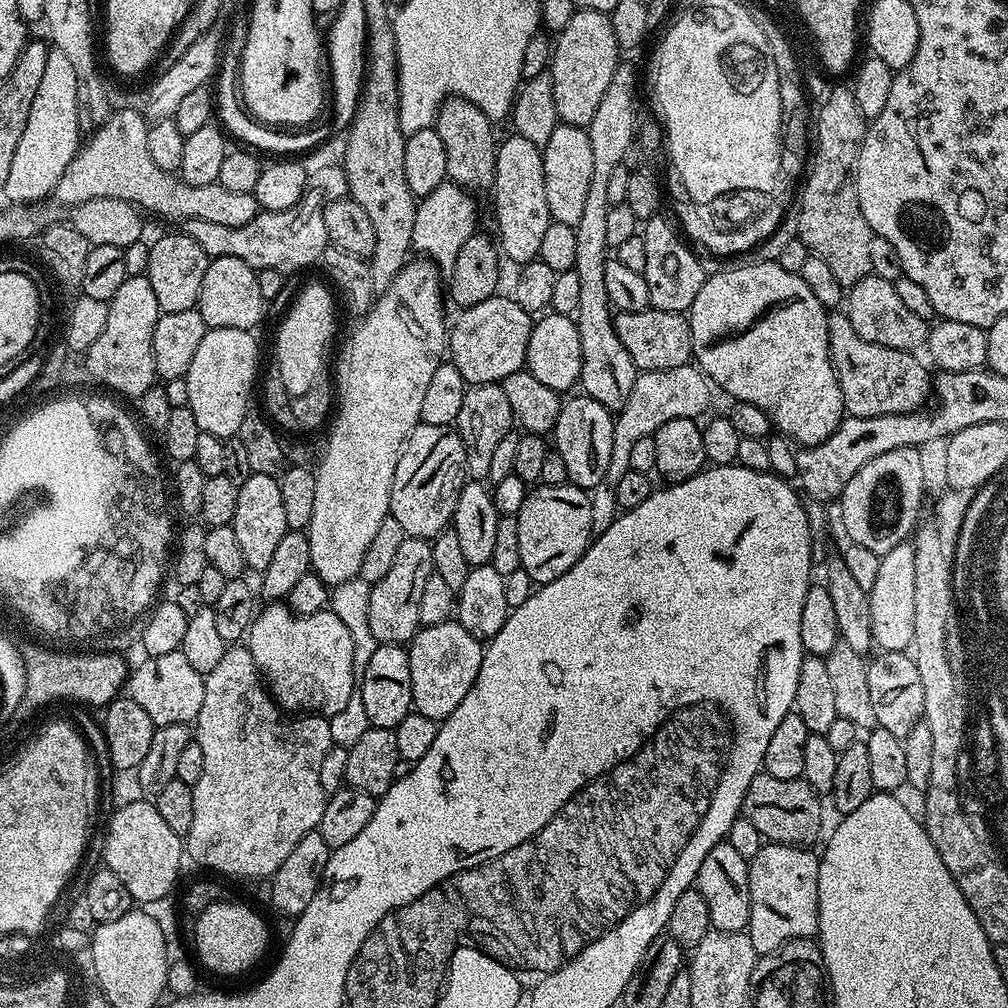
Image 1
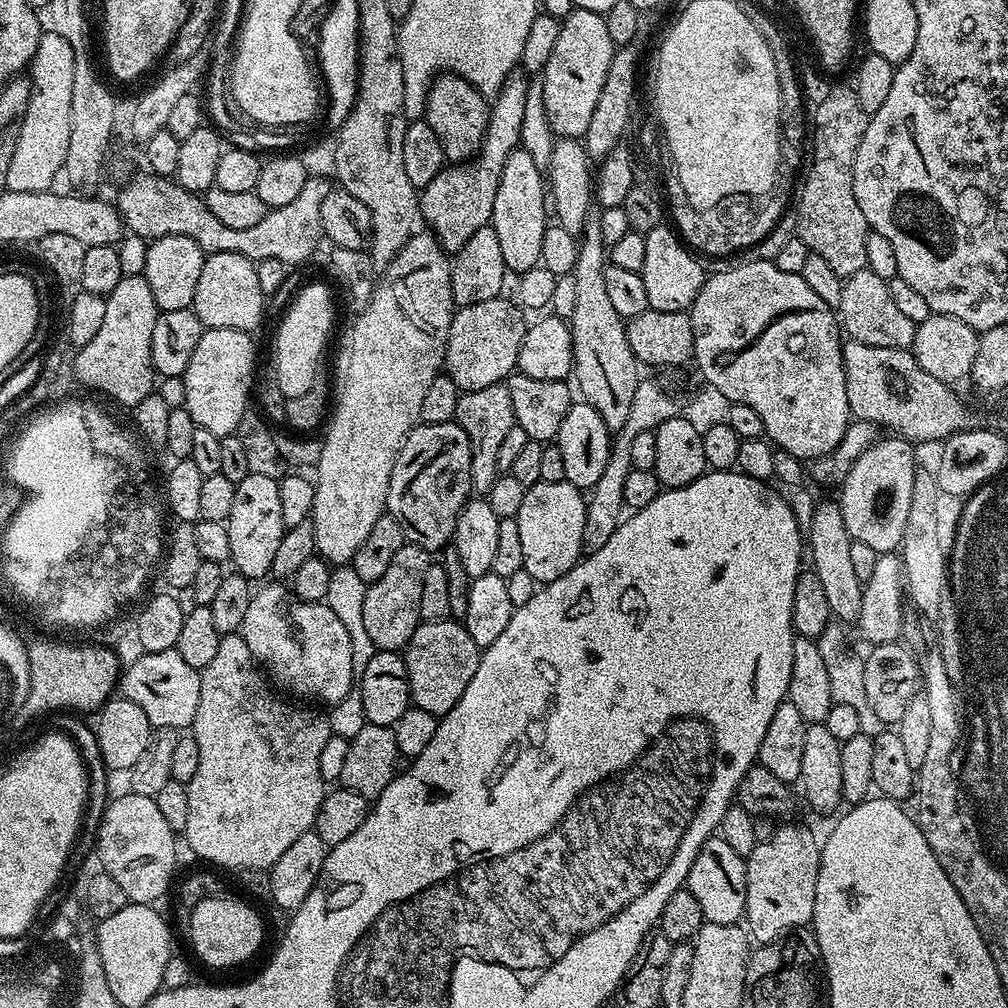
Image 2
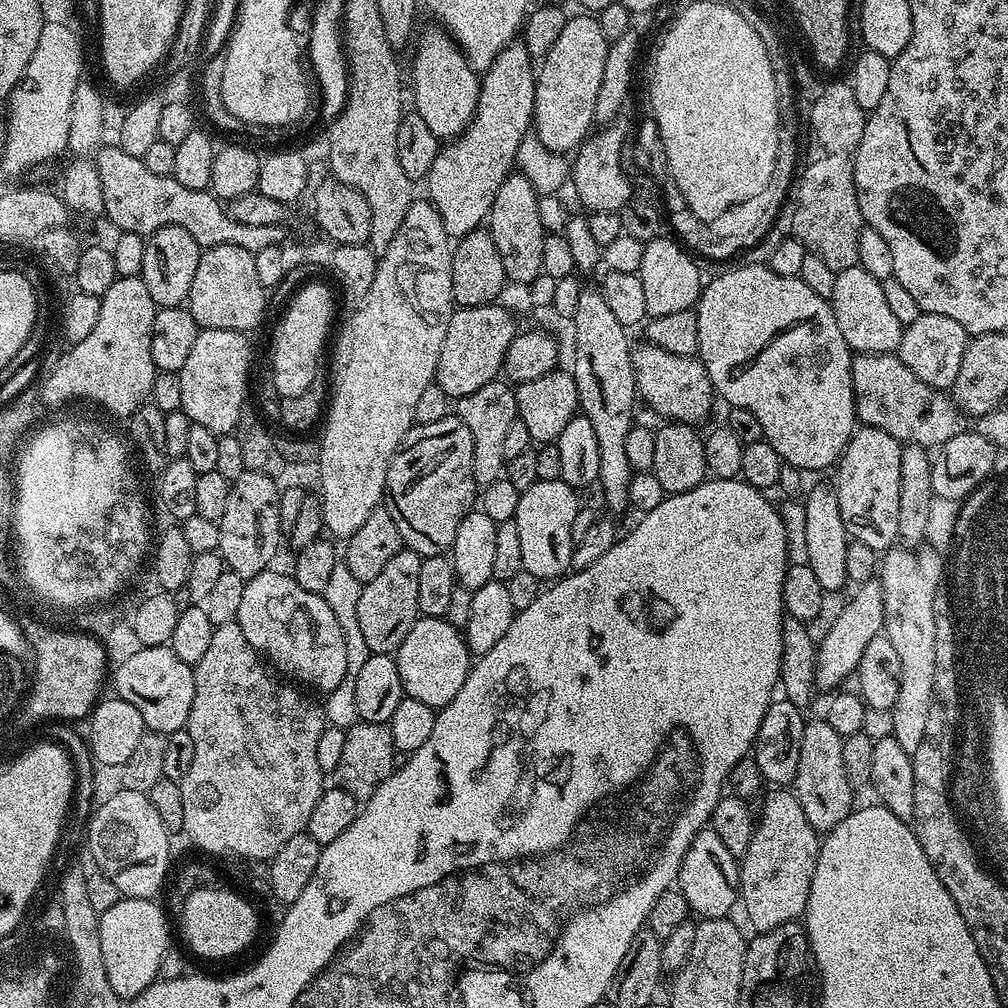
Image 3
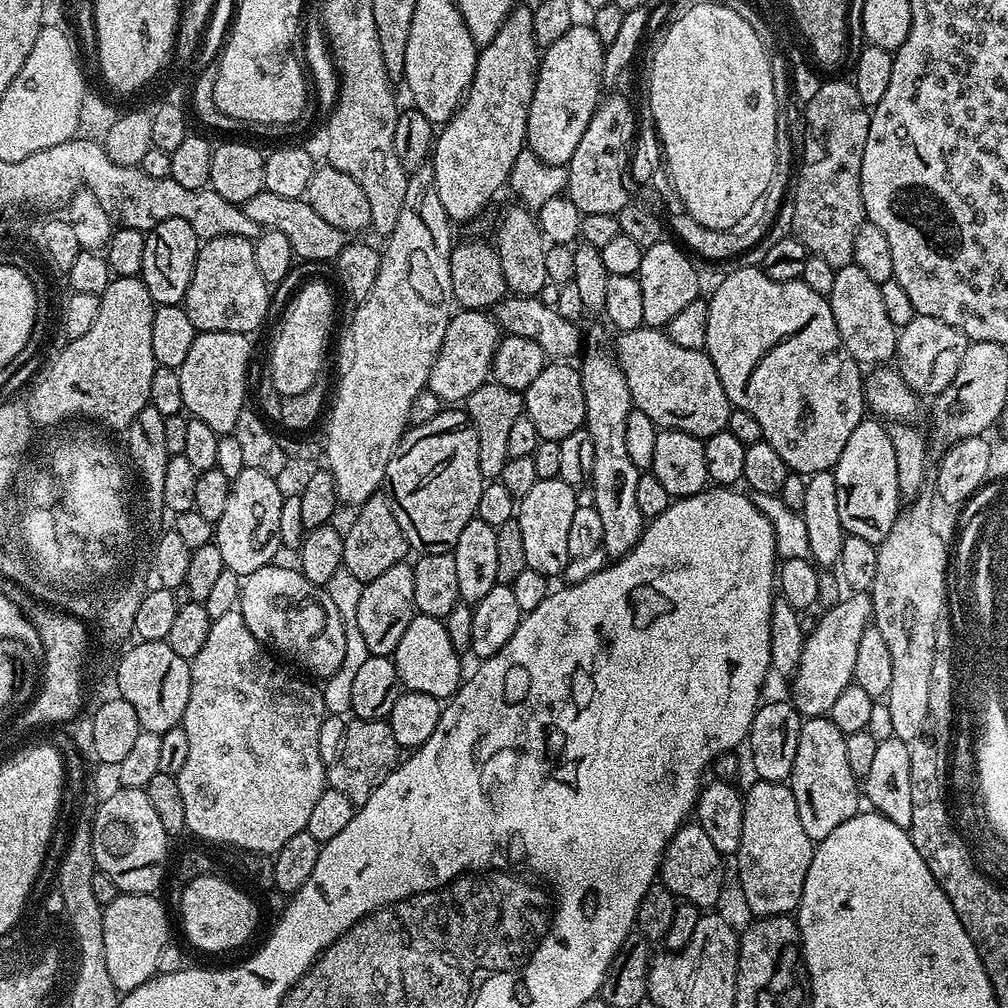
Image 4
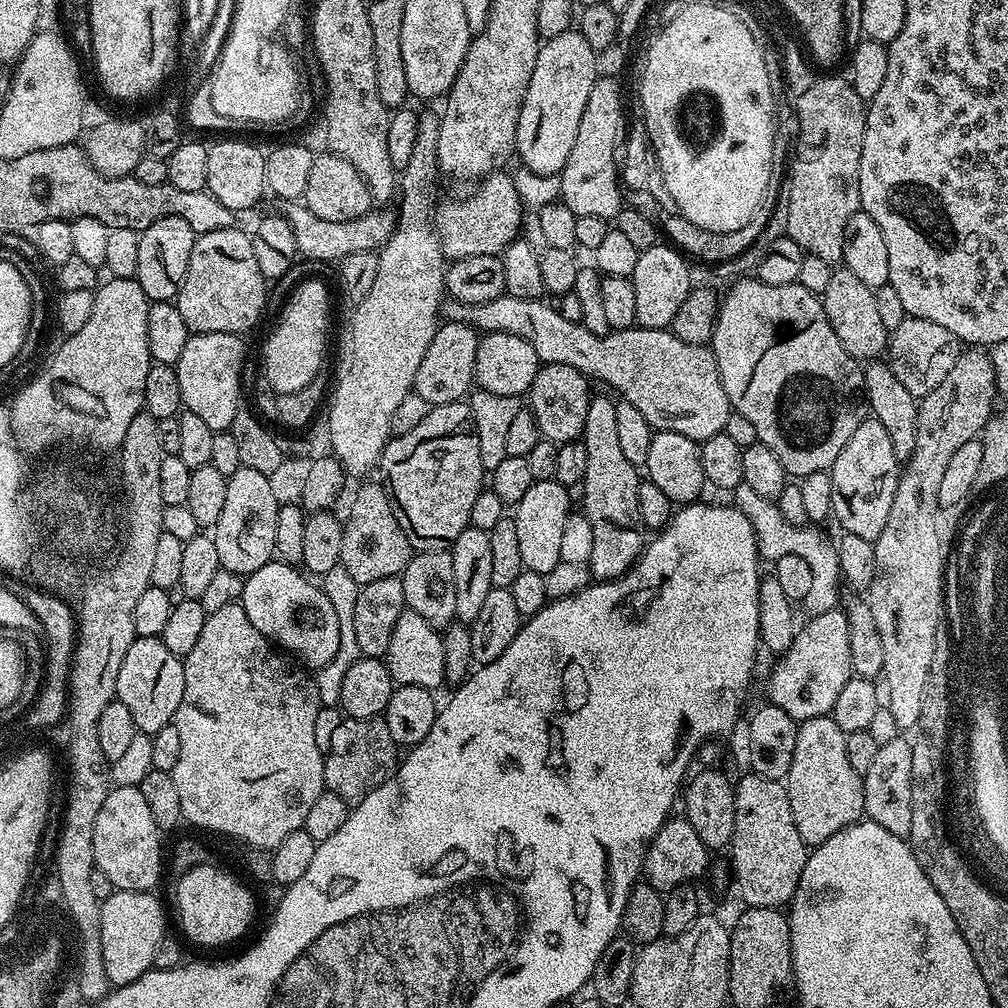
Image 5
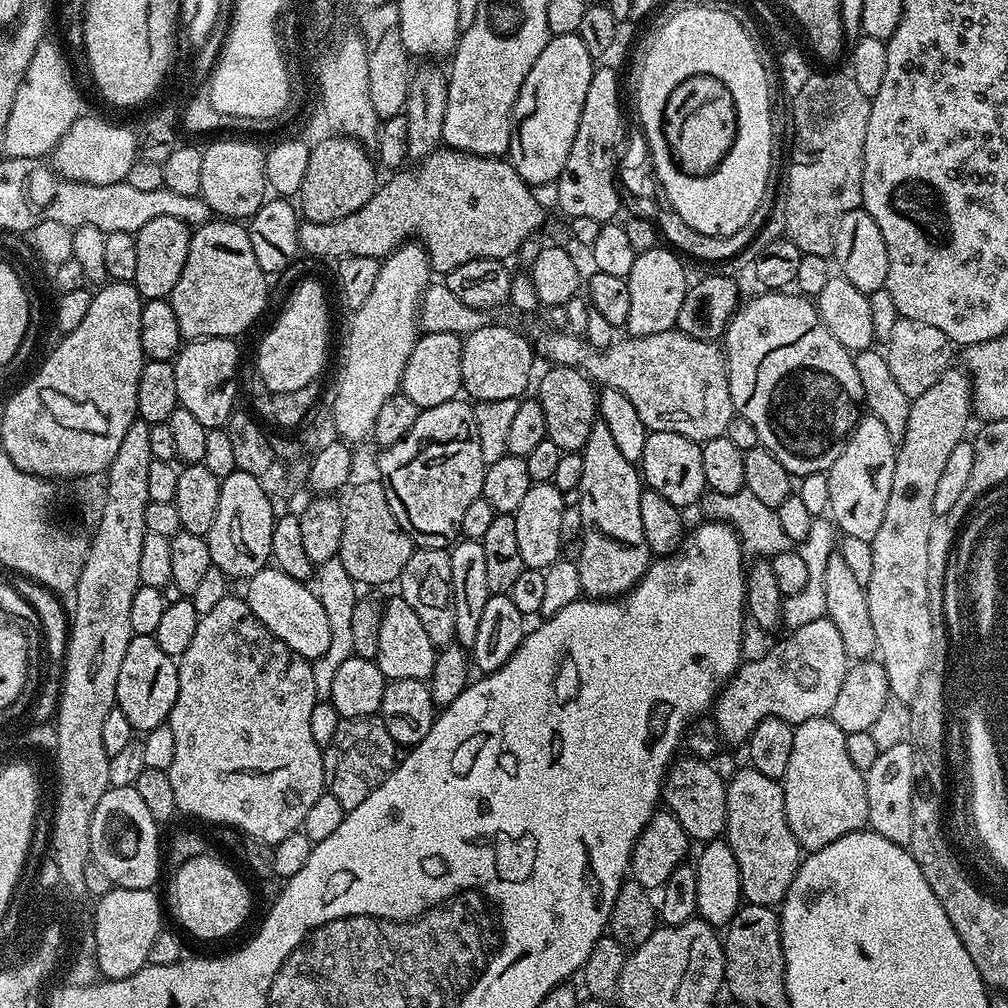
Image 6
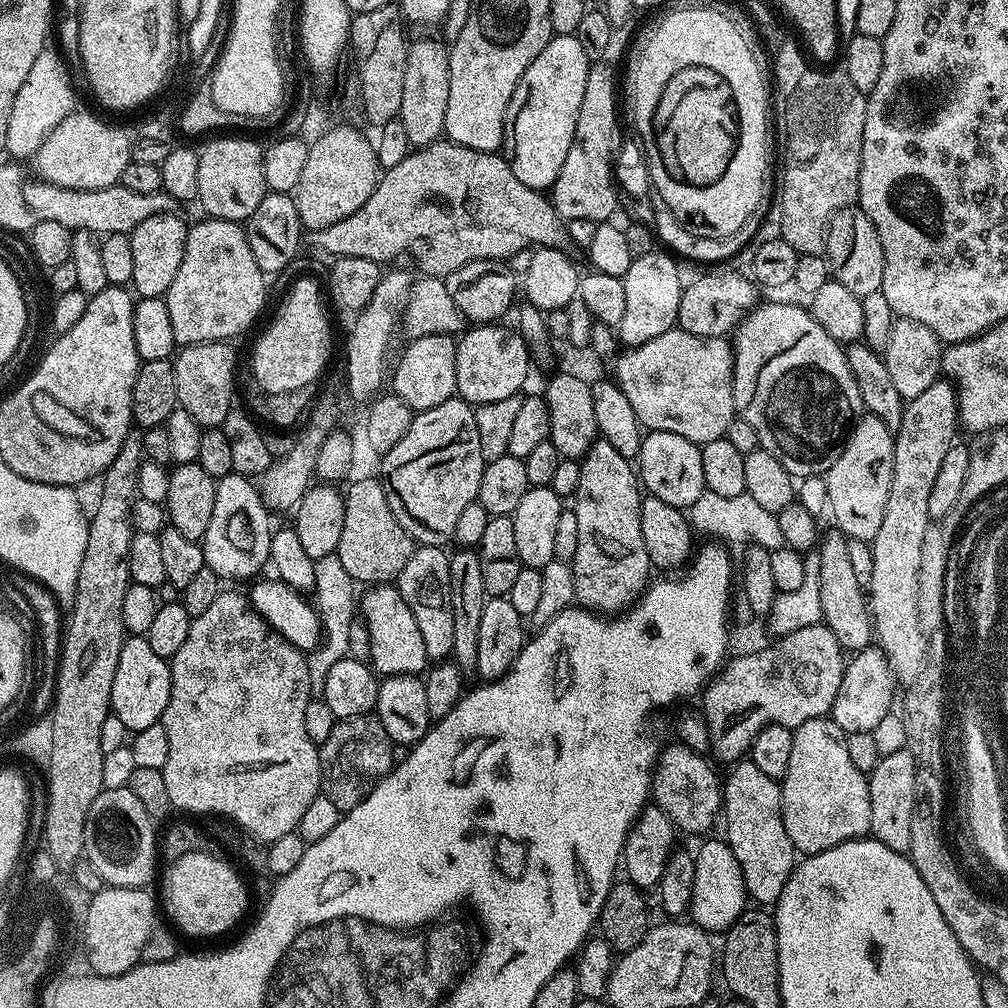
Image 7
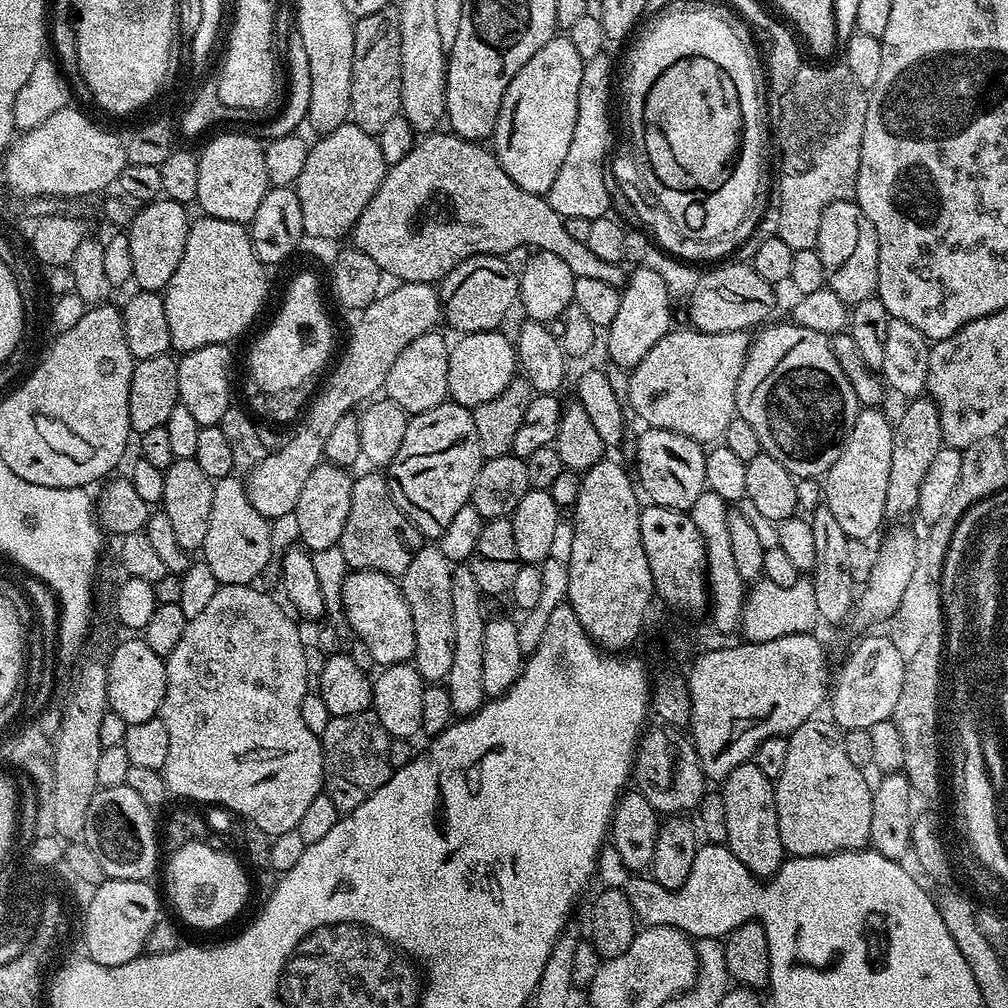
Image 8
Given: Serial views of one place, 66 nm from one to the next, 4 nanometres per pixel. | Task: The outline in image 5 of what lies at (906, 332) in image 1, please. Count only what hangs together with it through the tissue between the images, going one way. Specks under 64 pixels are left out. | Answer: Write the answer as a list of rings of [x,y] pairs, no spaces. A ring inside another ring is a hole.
[[[843,266],[837,267],[830,278],[830,286],[822,293],[826,318],[838,334],[838,342],[858,362],[876,362],[885,355],[890,333],[882,326],[874,289],[865,286],[857,276]]]

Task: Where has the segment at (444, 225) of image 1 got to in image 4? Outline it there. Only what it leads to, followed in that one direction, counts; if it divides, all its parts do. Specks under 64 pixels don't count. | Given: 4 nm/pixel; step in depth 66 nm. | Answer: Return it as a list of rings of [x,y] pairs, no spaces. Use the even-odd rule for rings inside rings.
[[[528,6],[513,8],[498,34],[479,49],[468,93],[459,110],[439,129],[430,157],[434,186],[438,186],[438,199],[449,220],[474,219],[495,198],[496,191],[509,183],[514,160],[526,148],[526,118],[541,59]]]

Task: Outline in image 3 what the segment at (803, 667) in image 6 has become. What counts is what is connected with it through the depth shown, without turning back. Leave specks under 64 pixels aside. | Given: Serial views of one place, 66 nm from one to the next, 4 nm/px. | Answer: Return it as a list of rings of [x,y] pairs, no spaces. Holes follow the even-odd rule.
[[[873,578],[859,585],[856,593],[848,600],[848,605],[836,616],[836,621],[828,628],[824,636],[824,644],[819,645],[816,654],[816,679],[815,687],[832,688],[836,690],[849,675],[855,673],[860,664],[862,650],[866,650],[870,640],[881,635],[884,630],[884,591],[880,589],[879,579]]]

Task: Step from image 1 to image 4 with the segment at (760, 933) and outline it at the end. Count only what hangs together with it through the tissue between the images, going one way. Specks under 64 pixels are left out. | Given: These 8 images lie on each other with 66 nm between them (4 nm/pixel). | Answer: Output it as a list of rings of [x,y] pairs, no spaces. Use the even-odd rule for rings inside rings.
[[[757,779],[756,785],[753,786],[749,792],[743,793],[744,799],[744,813],[742,814],[742,836],[741,844],[738,846],[734,855],[736,861],[736,872],[740,875],[740,892],[744,895],[744,900],[748,903],[748,908],[753,913],[753,917],[759,918],[762,916],[787,916],[795,913],[797,906],[800,904],[802,898],[802,886],[806,882],[806,870],[810,870],[810,862],[812,861],[812,850],[814,842],[806,834],[806,830],[802,830],[802,822],[798,819],[798,802],[794,802],[794,794],[791,787],[787,783],[781,782],[775,784],[769,780]]]

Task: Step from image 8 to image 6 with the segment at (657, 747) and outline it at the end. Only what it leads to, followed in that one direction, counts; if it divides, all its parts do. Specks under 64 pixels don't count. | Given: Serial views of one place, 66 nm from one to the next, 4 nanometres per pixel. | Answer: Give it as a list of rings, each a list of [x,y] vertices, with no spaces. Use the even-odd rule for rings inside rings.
[[[677,759],[668,769],[662,789],[663,807],[672,812],[674,818],[678,818],[682,830],[686,830],[686,834],[693,841],[707,842],[719,839],[727,827],[725,777],[720,776],[716,769],[711,768],[713,765],[707,760],[687,759]]]

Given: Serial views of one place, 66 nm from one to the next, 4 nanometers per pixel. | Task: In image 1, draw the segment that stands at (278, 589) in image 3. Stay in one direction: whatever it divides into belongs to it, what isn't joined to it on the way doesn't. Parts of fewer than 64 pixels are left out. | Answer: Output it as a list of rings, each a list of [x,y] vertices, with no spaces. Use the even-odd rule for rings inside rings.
[[[265,603],[257,611],[255,620],[248,628],[246,647],[250,650],[257,669],[267,677],[267,687],[276,703],[289,713],[312,713],[328,718],[346,710],[350,694],[357,691],[358,678],[354,675],[354,642],[350,638],[350,630],[346,630],[346,625],[338,622],[338,614],[330,610],[315,612],[309,616],[298,616],[287,603]]]

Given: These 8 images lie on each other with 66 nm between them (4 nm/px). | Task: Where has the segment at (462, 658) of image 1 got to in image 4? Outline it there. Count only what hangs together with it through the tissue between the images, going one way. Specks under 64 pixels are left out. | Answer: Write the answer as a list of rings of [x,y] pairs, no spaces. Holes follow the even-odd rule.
[[[413,616],[410,626],[406,626],[406,634],[398,641],[394,659],[400,683],[409,692],[428,692],[434,699],[444,702],[462,683],[461,653],[453,649],[443,620],[436,620],[432,616]]]

